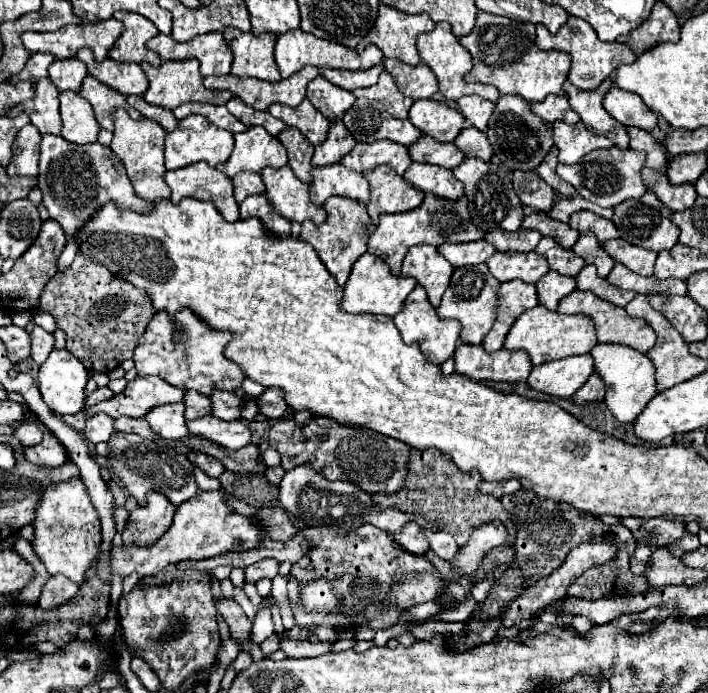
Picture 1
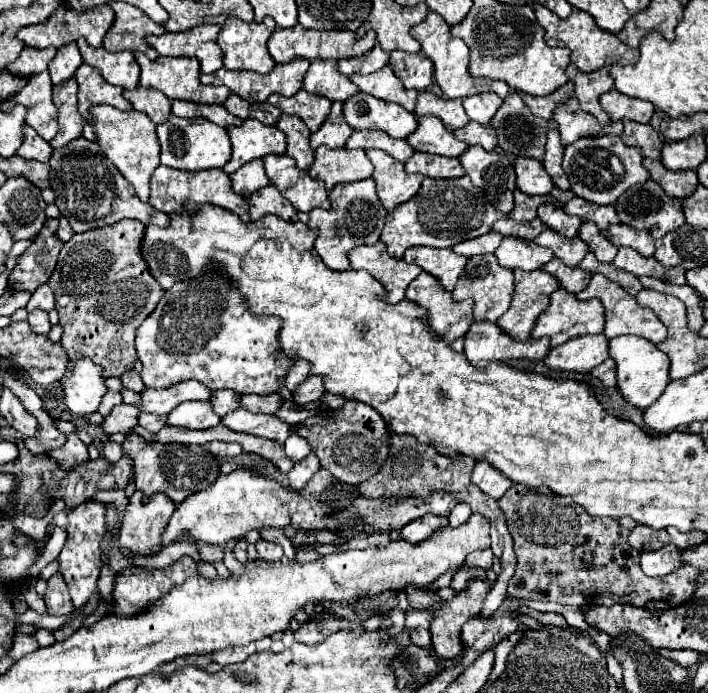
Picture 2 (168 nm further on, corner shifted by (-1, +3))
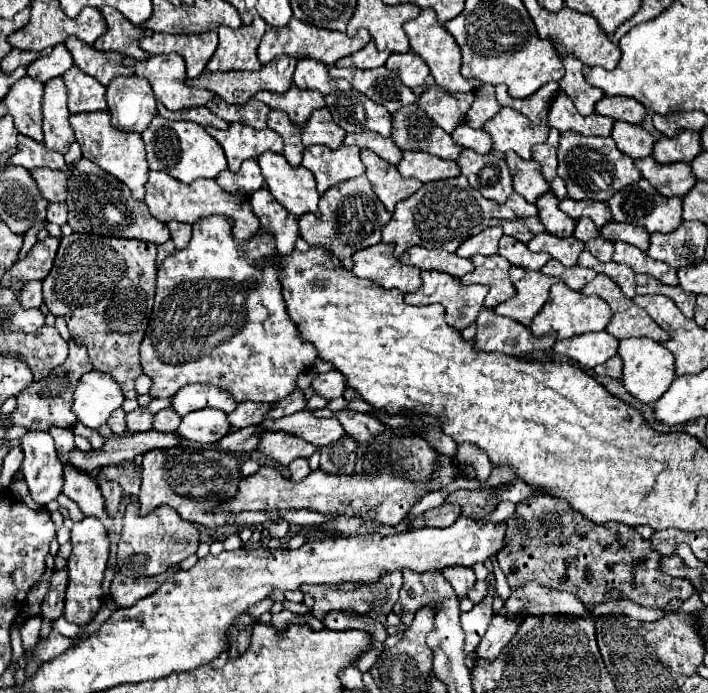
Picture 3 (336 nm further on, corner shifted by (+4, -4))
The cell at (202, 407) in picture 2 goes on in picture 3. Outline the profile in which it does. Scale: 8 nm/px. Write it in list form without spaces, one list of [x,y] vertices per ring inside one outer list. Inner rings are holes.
[[[199,410],[199,412],[189,412],[187,416],[181,418],[179,424],[179,436],[183,436],[189,442],[197,442],[197,444],[215,444],[217,440],[221,440],[227,432],[229,432],[229,424],[227,424],[227,414],[219,412],[219,410]]]

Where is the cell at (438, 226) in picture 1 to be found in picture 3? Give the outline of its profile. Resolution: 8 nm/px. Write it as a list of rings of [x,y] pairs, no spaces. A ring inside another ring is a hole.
[[[457,176],[447,178],[443,182],[427,182],[413,196],[399,202],[393,212],[393,218],[383,228],[381,242],[393,244],[395,256],[401,256],[411,246],[421,246],[421,242],[425,248],[441,248],[447,252],[455,252],[465,240],[485,230],[489,220],[517,220],[527,216],[537,216],[537,208],[535,204],[523,200],[523,196],[513,192],[505,204],[495,204],[493,200],[483,198],[479,190],[471,188],[465,176]]]

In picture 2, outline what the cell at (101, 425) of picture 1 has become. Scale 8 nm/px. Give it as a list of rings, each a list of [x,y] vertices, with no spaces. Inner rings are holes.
[[[122,403],[122,405],[114,407],[112,413],[104,419],[102,429],[108,435],[114,435],[114,433],[130,433],[138,425],[138,421],[136,421],[138,415],[140,415],[140,411],[136,407]]]

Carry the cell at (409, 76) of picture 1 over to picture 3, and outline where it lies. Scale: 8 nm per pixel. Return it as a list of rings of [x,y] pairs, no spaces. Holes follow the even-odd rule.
[[[407,52],[407,54],[391,54],[389,60],[385,62],[385,68],[395,72],[399,76],[399,80],[409,86],[409,88],[417,88],[423,86],[427,76],[429,76],[429,68],[423,62],[421,56],[417,56],[415,52]]]

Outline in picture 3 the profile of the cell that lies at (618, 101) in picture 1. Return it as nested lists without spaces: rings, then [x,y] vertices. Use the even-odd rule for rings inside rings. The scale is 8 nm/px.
[[[605,96],[595,104],[595,112],[601,116],[613,118],[613,120],[623,120],[631,124],[641,124],[645,118],[645,108],[637,100],[631,98],[619,98],[619,96]]]

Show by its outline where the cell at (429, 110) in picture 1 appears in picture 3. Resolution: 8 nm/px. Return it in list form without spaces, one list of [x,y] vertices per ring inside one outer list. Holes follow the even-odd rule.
[[[429,86],[427,92],[419,98],[419,108],[445,132],[453,132],[459,124],[465,122],[465,114],[473,104],[473,92],[447,96],[439,86]]]

